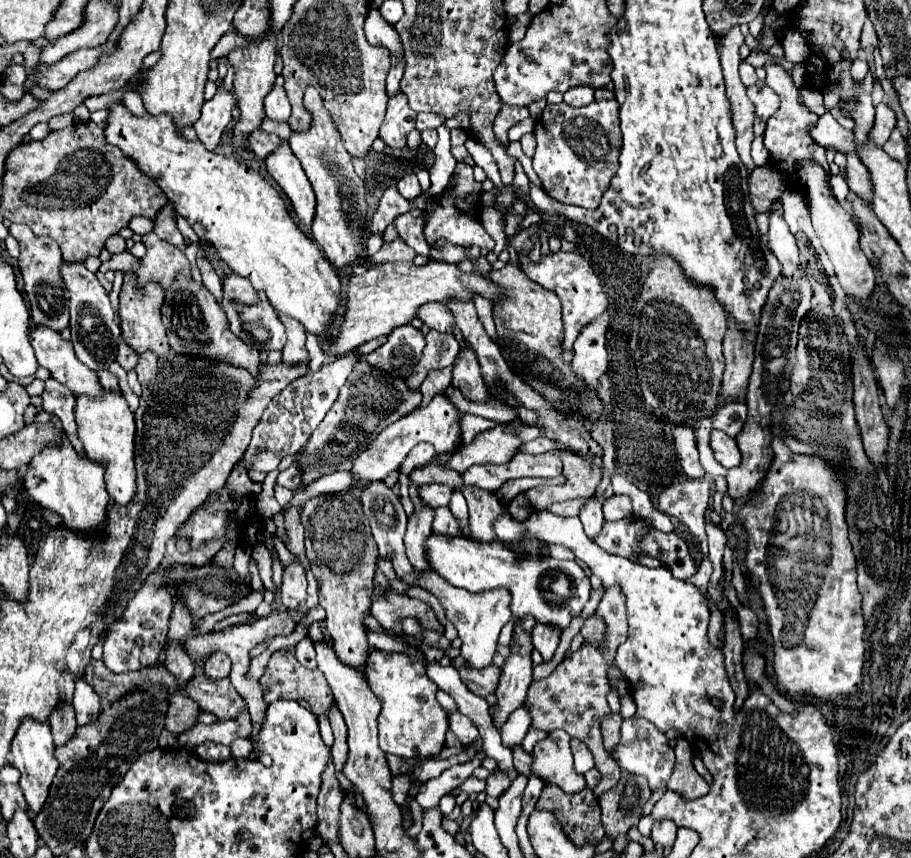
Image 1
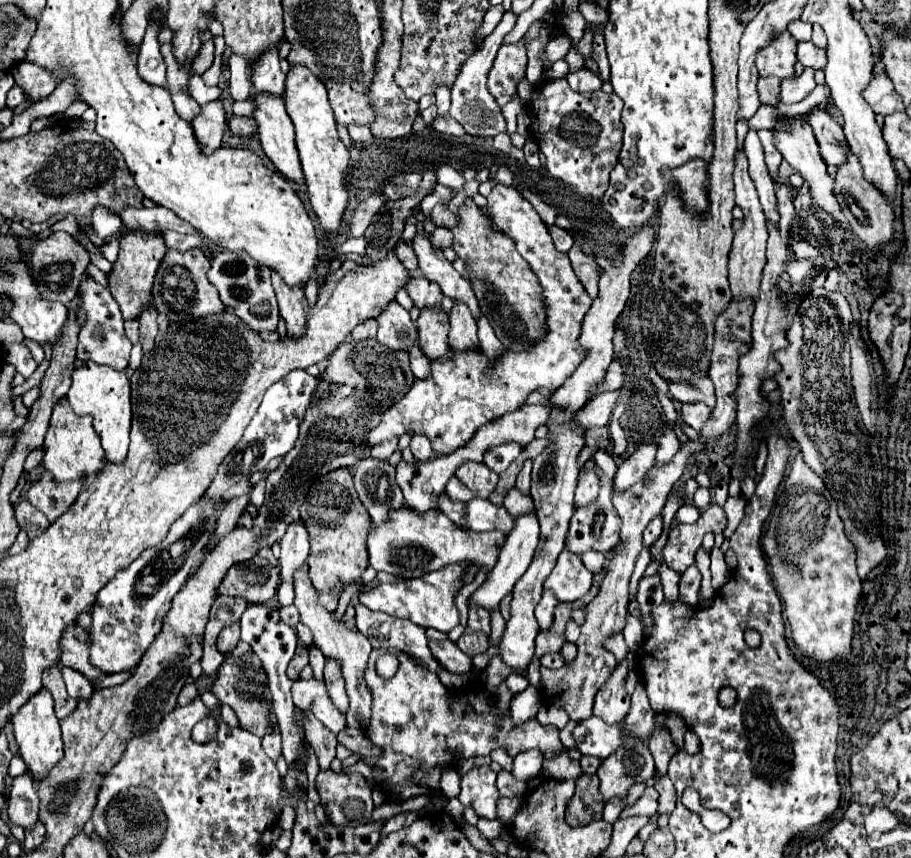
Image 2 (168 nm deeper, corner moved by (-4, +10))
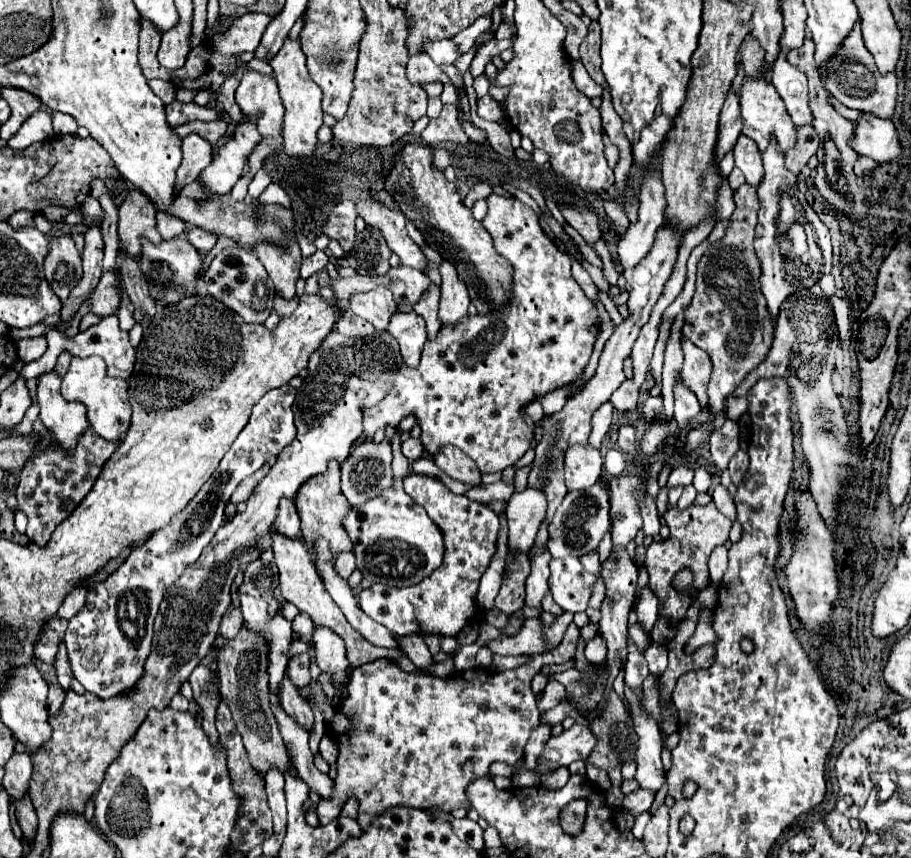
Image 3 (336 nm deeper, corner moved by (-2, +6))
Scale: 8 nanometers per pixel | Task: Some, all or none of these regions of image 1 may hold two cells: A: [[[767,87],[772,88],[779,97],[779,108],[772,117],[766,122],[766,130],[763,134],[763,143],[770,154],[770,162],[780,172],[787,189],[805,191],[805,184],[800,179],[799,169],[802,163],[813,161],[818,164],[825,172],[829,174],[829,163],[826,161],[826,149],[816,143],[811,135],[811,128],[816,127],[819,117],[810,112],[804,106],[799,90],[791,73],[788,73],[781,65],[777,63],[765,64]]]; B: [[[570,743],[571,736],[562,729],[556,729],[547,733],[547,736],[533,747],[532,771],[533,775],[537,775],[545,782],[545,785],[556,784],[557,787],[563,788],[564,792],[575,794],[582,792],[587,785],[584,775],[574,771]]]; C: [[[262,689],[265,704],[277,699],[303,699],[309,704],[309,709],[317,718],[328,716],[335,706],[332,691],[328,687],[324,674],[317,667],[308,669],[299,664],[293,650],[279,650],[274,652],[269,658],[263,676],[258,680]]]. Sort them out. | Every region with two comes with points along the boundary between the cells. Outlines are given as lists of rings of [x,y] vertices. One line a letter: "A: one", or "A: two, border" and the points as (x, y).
A: one
B: one
C: one

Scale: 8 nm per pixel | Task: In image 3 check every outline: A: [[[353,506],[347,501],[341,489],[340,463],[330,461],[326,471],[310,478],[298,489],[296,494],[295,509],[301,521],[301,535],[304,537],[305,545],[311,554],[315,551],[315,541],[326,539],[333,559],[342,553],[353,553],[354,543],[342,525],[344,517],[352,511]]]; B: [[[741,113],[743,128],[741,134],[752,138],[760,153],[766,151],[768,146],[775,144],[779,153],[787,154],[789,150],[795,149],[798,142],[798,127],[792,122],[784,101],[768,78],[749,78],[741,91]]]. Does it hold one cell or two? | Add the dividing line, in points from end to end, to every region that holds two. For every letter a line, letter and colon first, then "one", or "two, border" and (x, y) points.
A: one
B: one

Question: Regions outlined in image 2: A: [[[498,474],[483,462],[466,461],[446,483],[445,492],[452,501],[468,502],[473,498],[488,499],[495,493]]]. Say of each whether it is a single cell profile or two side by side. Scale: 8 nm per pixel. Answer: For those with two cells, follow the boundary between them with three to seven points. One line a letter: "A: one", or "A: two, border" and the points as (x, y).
A: two, border (455, 476), (466, 486), (477, 496)

